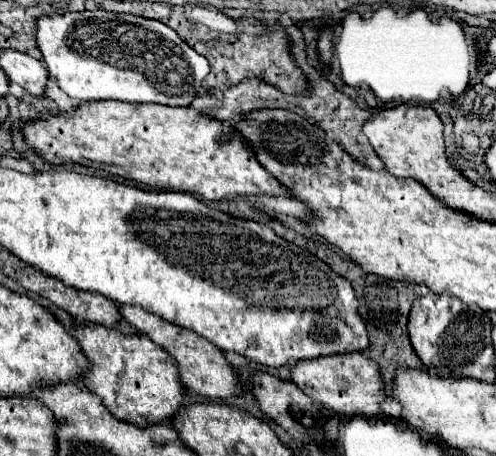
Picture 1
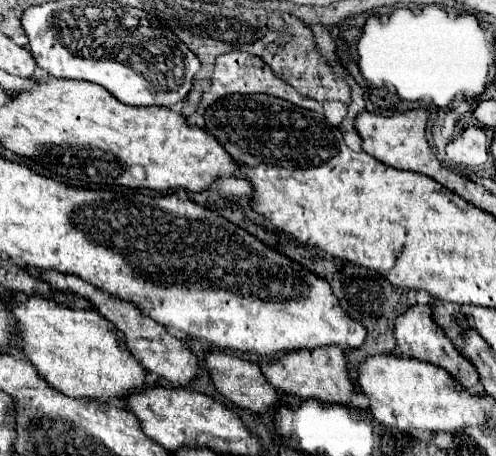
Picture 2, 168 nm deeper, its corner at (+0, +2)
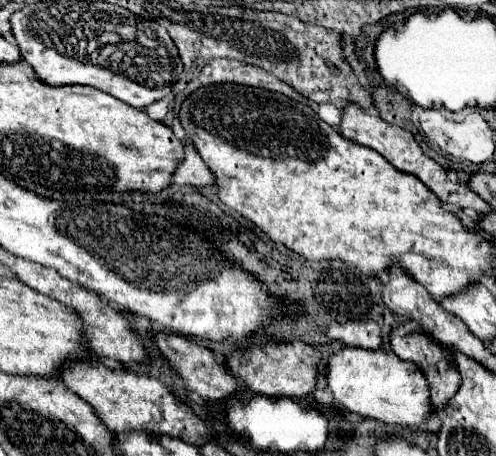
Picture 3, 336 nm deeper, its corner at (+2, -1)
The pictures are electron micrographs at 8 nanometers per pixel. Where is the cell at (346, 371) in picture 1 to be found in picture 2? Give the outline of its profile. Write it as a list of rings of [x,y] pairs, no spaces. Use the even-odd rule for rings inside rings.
[[[312,348],[312,350],[294,350],[284,354],[272,364],[260,364],[266,380],[284,394],[298,398],[316,398],[324,404],[350,404],[350,396],[356,392],[354,380],[346,368],[346,354],[340,348]]]

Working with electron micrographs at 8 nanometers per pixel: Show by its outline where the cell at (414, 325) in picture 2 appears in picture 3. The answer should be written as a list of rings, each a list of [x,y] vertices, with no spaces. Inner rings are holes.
[[[402,323],[390,333],[390,347],[400,359],[412,361],[424,371],[424,375],[426,375],[426,379],[428,379],[428,383],[432,387],[430,397],[432,397],[434,409],[446,405],[456,395],[456,391],[460,389],[460,373],[456,371],[450,353],[444,349],[444,345],[434,341],[430,335],[424,335],[422,331],[412,331],[412,323]]]

